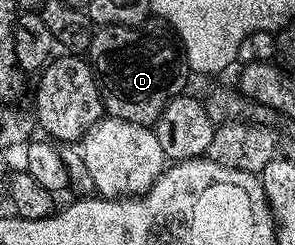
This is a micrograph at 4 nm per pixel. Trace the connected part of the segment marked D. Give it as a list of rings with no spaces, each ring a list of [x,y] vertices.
[[[100,26],[89,43],[87,57],[93,66],[105,113],[127,123],[153,127],[170,99],[186,92],[191,70],[180,40],[164,28],[149,28]]]

